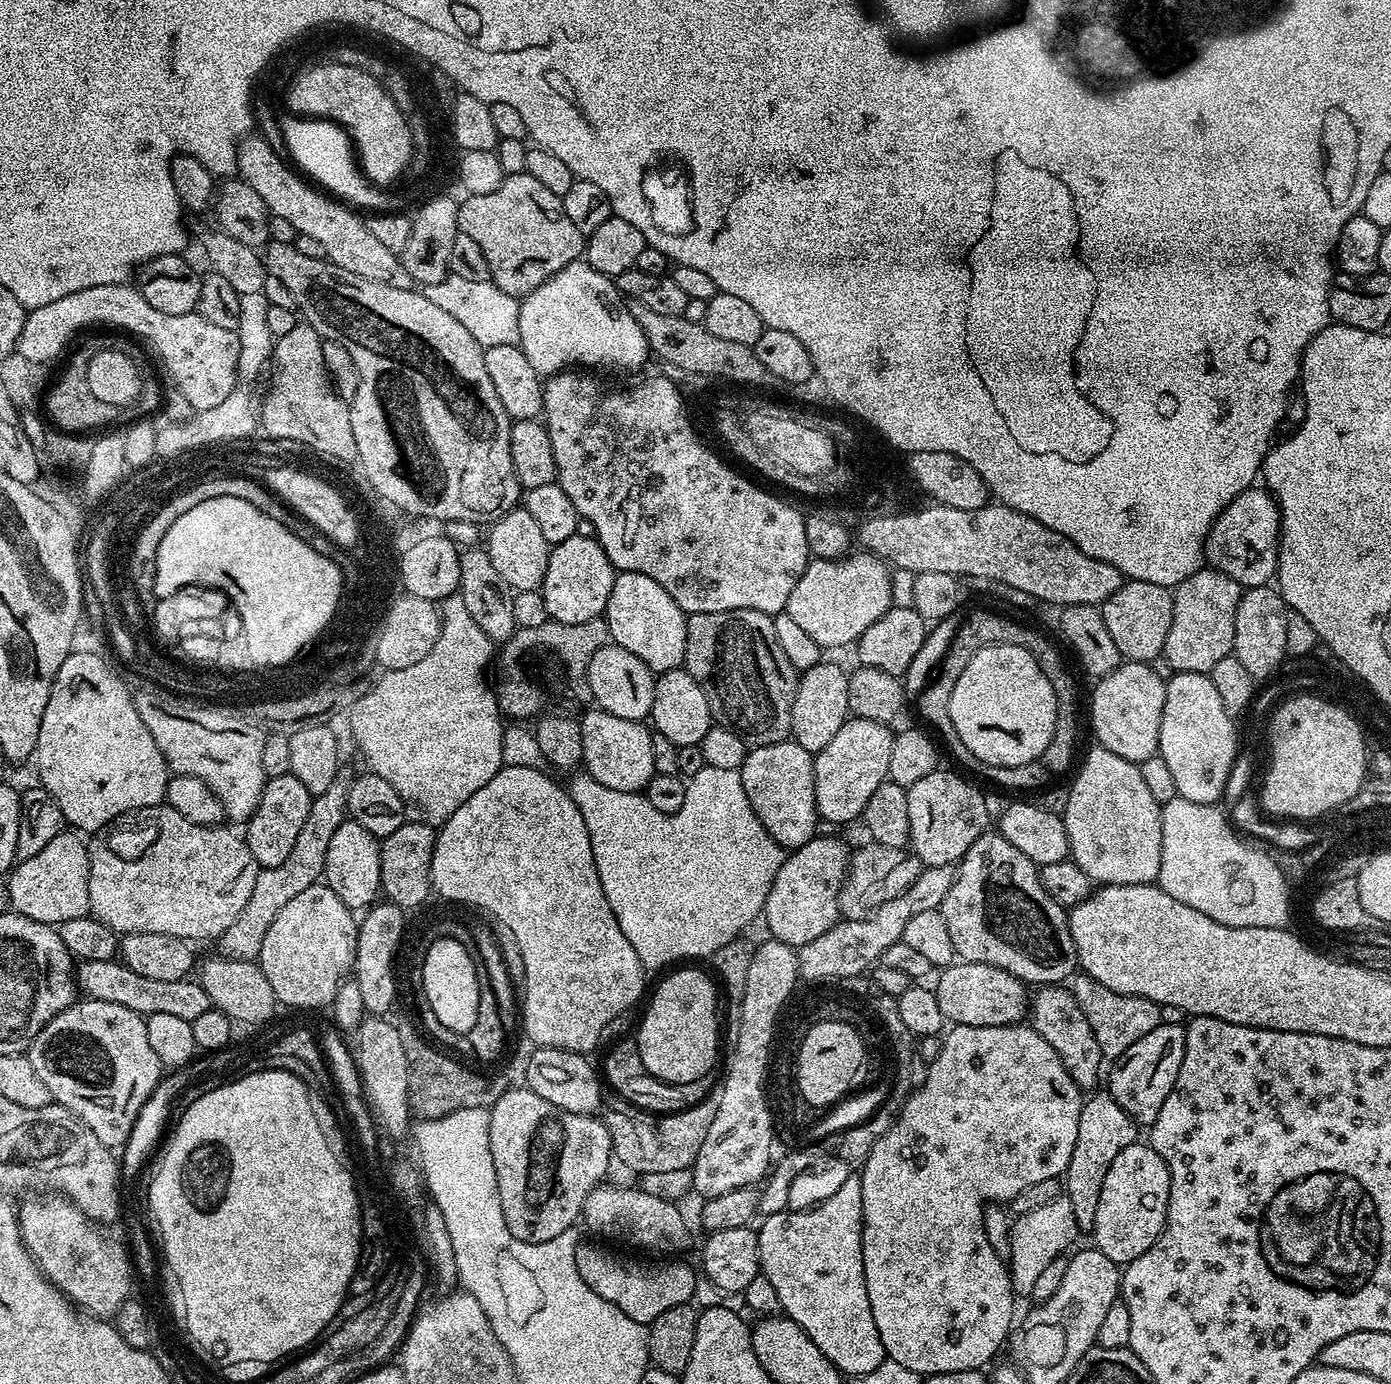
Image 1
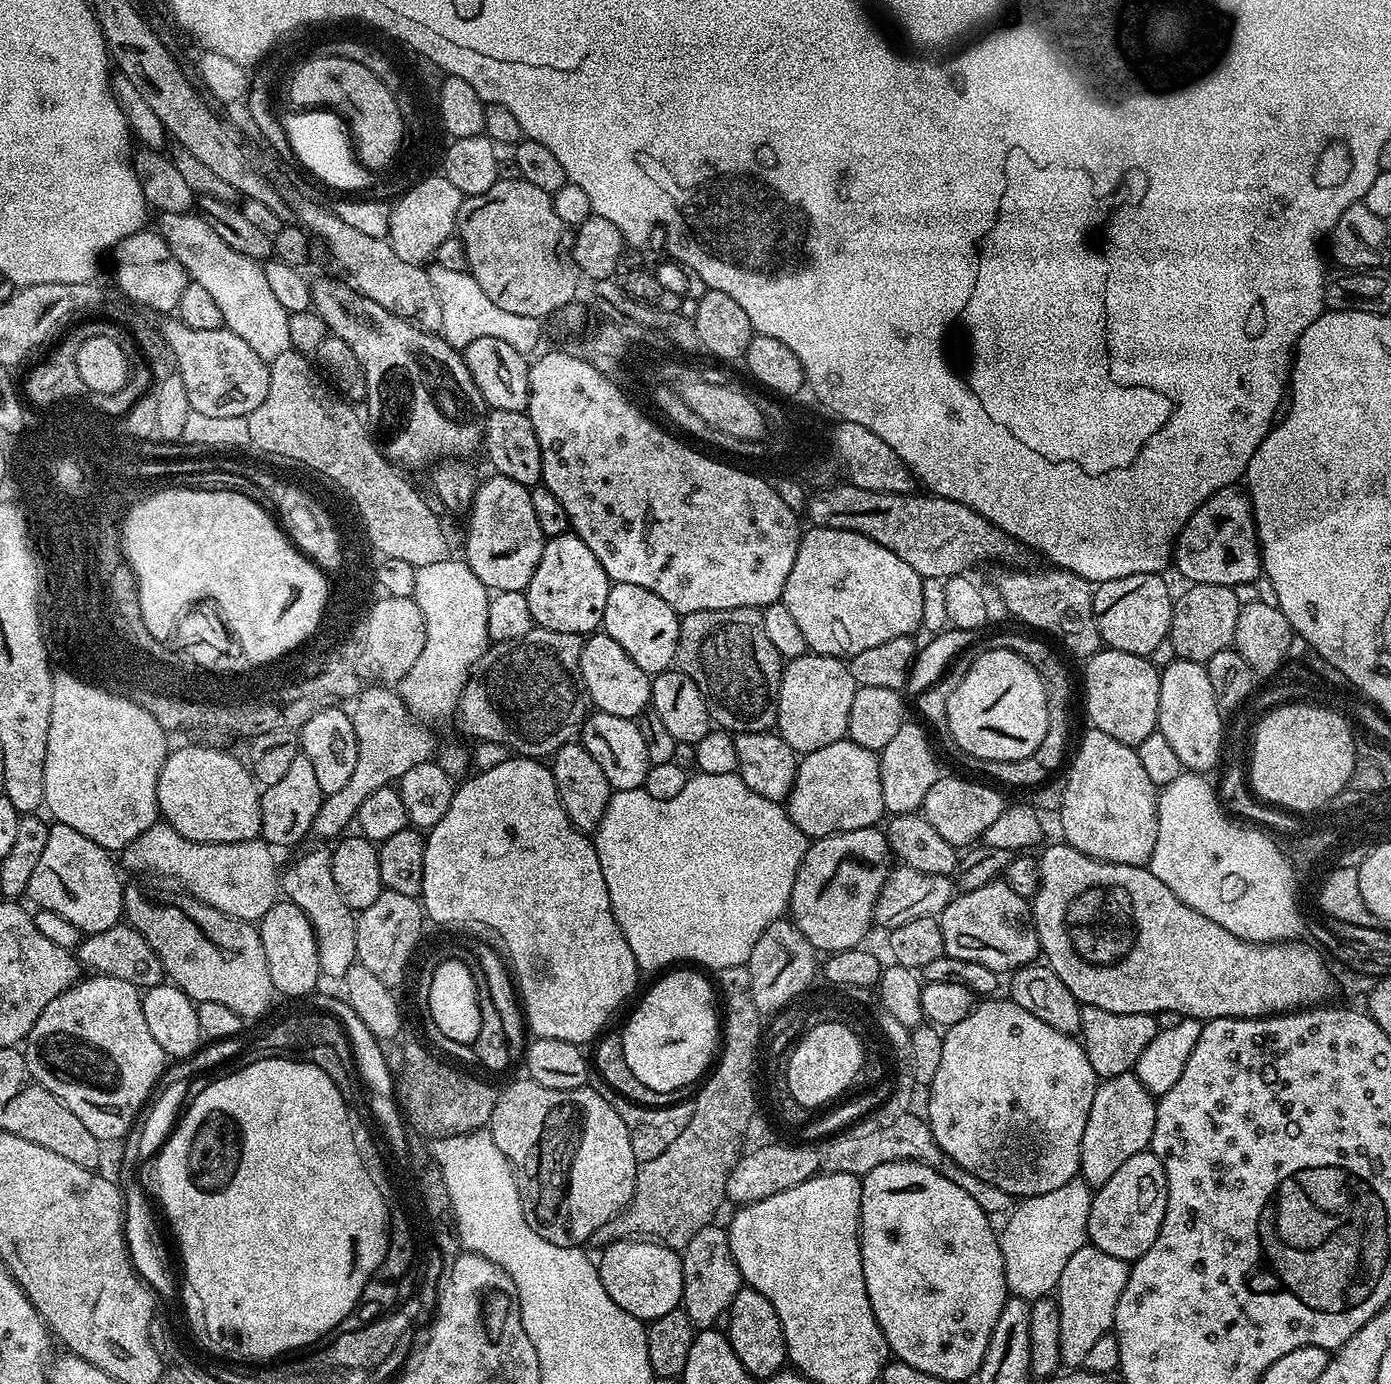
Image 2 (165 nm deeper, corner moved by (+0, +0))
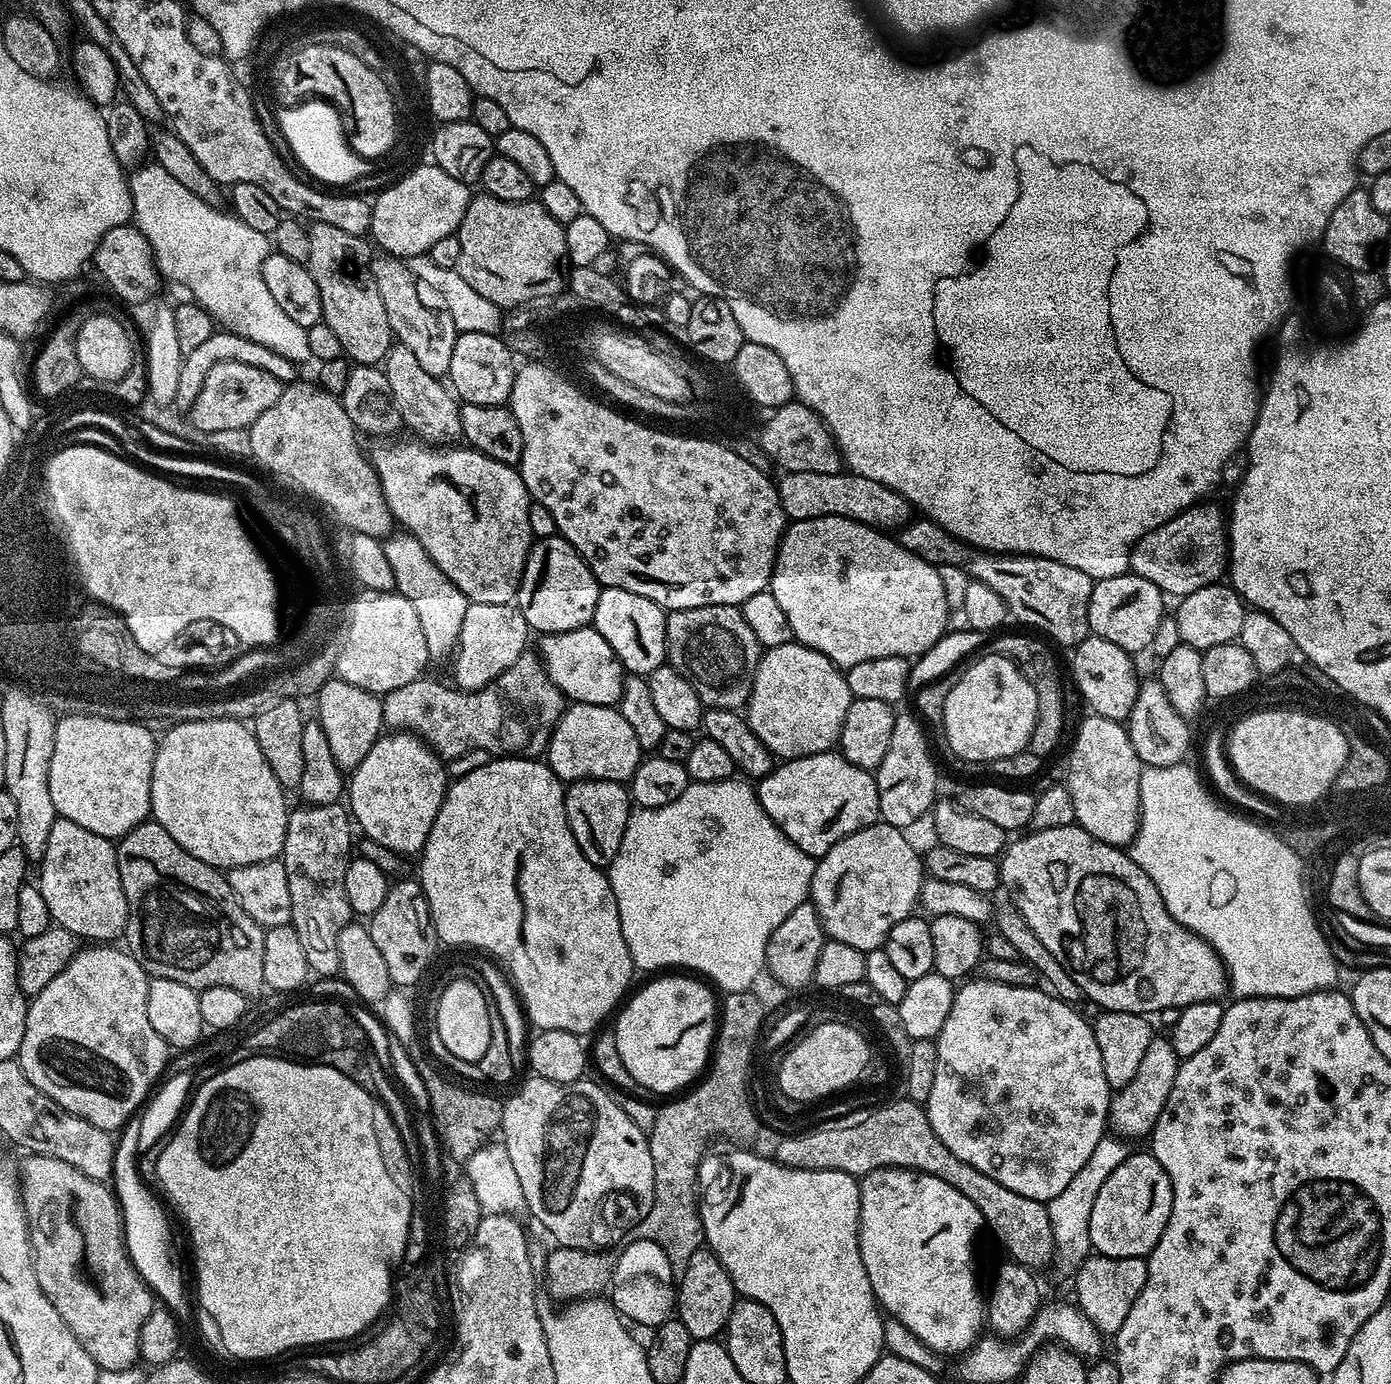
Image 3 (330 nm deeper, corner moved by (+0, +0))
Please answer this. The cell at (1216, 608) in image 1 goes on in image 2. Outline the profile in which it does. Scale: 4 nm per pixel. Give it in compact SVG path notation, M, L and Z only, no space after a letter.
M1188 584L1185 589L1181 596L1179 593L1175 597L1172 606L1170 639L1179 659L1207 665L1214 654L1235 645L1234 626L1238 626L1242 600L1236 597L1236 588L1221 584Z

